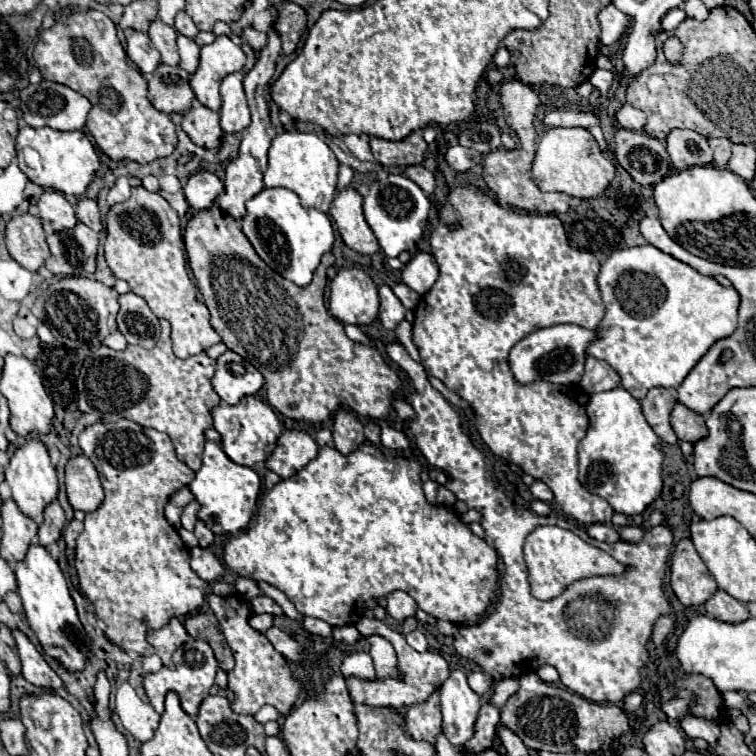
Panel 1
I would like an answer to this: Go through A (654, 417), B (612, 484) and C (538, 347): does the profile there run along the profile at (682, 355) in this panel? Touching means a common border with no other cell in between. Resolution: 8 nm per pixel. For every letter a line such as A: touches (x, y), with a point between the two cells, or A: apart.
A: touches (654, 387)
B: touches (629, 393)
C: touches (589, 343)

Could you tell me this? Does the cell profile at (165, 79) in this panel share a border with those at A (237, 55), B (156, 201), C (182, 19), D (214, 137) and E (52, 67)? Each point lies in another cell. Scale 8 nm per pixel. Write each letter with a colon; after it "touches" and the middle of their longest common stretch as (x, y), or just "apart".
A: touches (191, 87)
B: apart
C: apart
D: touches (190, 107)
E: touches (150, 101)

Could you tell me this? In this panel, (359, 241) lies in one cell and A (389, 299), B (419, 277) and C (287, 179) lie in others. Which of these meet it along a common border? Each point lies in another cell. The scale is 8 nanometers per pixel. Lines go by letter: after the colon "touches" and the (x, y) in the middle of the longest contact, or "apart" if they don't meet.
A: apart
B: apart
C: touches (331, 201)

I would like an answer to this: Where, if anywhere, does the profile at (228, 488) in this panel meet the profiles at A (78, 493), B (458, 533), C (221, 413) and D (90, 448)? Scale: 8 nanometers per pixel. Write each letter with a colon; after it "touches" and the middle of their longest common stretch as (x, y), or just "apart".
A: apart
B: touches (247, 526)
C: touches (231, 459)
D: touches (191, 480)

